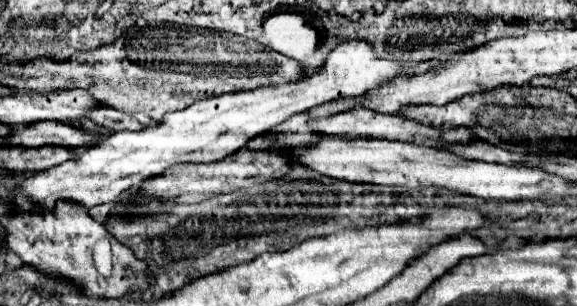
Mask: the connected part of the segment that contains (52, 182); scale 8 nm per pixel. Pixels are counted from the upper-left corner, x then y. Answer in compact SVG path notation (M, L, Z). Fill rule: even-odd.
M344 42L330 52L326 64L320 68L320 74L306 74L302 82L212 96L198 100L184 110L168 112L160 126L150 126L140 132L110 134L100 146L82 150L80 160L58 164L22 180L16 206L20 206L24 212L36 210L44 214L52 212L60 200L84 208L114 204L128 192L128 188L140 186L144 180L158 176L172 164L224 160L228 154L238 152L252 138L268 134L270 128L278 126L294 114L338 98L356 98L372 88L378 88L384 80L392 80L410 72L412 68L402 68L400 62L378 58L376 50L368 42Z

